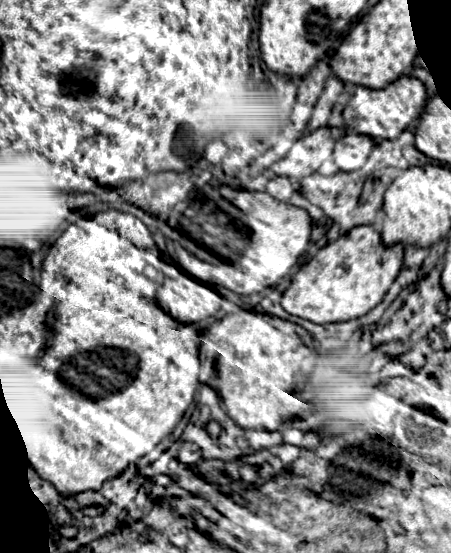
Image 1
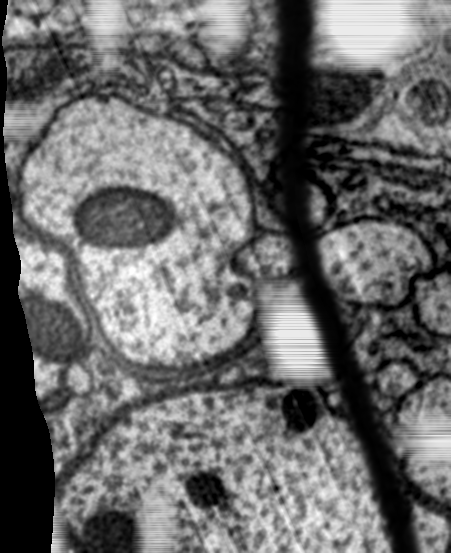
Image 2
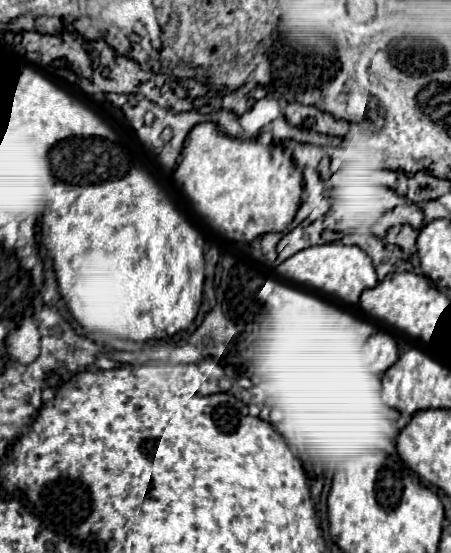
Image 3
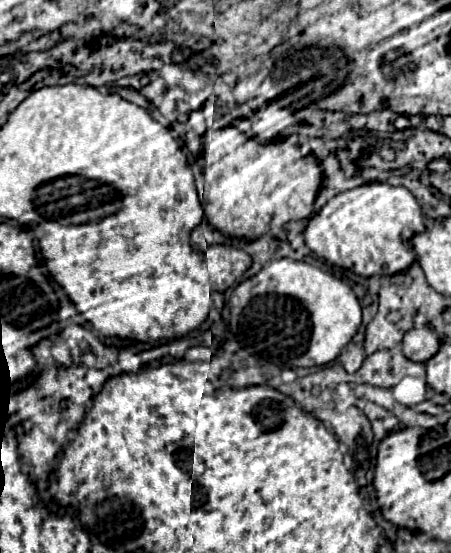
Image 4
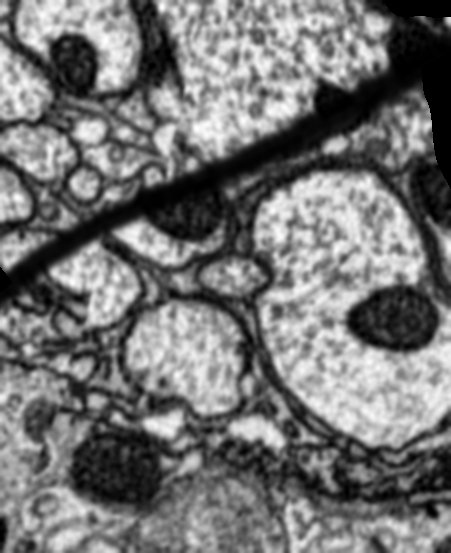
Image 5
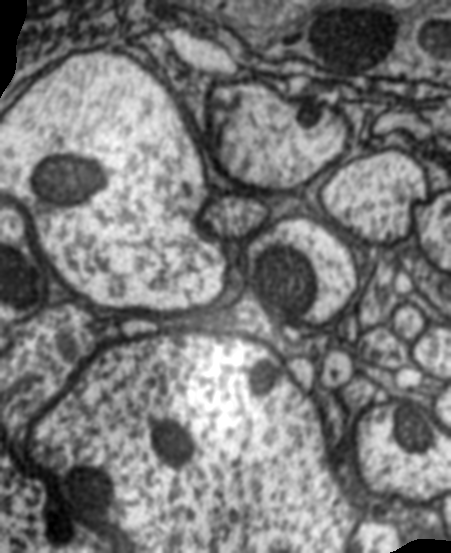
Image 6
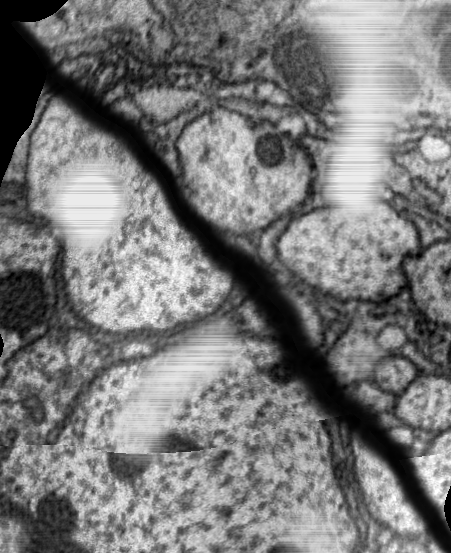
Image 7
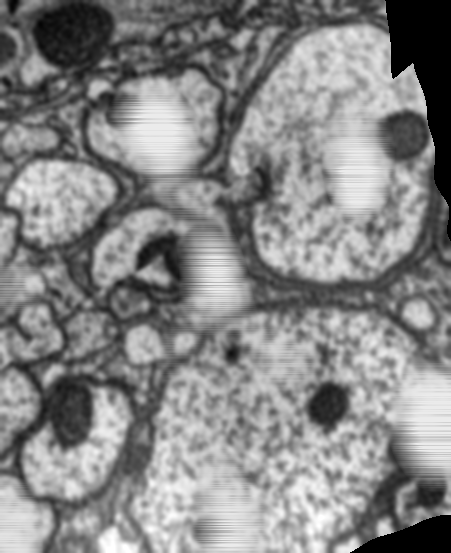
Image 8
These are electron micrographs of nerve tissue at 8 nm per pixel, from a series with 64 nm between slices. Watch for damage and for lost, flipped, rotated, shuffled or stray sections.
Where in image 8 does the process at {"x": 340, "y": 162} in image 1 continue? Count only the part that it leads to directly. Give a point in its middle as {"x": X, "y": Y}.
{"x": 35, "y": 318}

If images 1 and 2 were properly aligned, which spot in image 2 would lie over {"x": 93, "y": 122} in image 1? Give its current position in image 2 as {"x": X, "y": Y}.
{"x": 207, "y": 452}

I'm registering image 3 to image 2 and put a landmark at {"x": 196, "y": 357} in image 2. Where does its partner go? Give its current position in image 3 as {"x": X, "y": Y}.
{"x": 157, "y": 334}

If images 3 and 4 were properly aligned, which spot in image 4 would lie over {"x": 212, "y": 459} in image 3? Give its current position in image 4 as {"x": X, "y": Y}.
{"x": 260, "y": 462}

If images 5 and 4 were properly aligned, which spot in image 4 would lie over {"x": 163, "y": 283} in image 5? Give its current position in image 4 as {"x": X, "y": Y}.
{"x": 281, "y": 241}

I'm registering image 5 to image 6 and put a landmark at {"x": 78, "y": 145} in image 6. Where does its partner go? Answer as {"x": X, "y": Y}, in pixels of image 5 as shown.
{"x": 390, "y": 357}

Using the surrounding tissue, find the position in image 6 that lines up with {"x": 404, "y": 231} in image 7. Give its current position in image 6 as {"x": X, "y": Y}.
{"x": 416, "y": 175}

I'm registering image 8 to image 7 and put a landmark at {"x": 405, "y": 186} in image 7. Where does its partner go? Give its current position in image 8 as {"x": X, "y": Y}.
{"x": 5, "y": 154}

